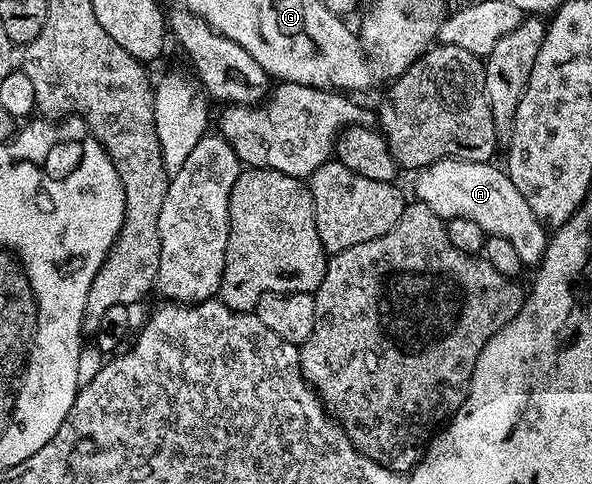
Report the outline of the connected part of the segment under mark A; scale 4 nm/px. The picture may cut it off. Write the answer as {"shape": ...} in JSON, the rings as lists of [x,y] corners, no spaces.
{"shape":[[[439,159],[417,174],[420,176],[416,179],[415,198],[430,205],[430,209],[434,209],[434,213],[445,221],[458,217],[478,221],[485,236],[506,237],[525,265],[539,265],[548,248],[549,232],[538,221],[538,217],[534,217],[530,205],[526,205],[526,197],[518,193],[507,170],[500,168],[499,171],[496,166],[495,162],[471,163],[461,159]]]}

